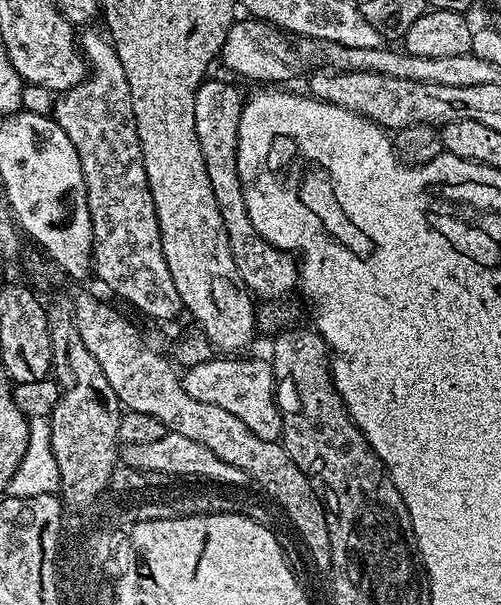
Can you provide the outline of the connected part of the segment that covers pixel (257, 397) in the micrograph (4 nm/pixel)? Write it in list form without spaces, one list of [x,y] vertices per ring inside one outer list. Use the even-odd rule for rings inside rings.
[[[213,358],[195,364],[183,373],[182,387],[190,398],[198,398],[198,402],[210,402],[214,406],[222,406],[222,410],[230,410],[230,414],[254,430],[258,438],[279,441],[282,418],[276,406],[276,382],[272,379],[271,363],[267,359],[240,359],[244,358]]]

